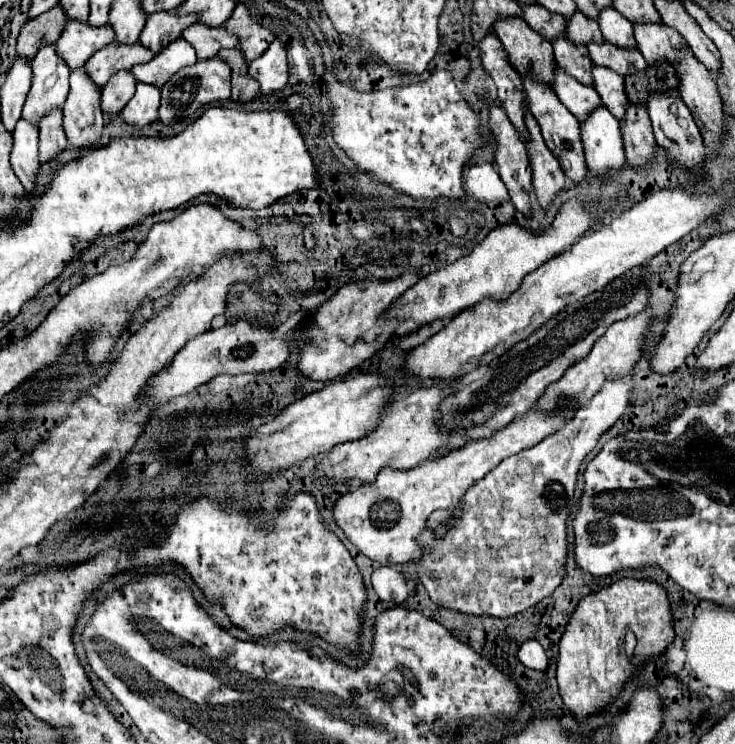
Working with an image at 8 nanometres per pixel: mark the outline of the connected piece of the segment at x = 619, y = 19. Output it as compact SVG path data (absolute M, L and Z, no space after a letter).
M613 6L603 8L597 22L599 22L599 28L601 28L605 40L609 40L617 46L635 46L633 24L621 12L617 12Z

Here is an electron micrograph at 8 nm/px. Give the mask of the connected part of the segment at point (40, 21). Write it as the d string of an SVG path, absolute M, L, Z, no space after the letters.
M61 4L53 6L51 10L43 12L41 16L29 20L17 40L17 54L27 54L27 58L31 60L33 54L37 54L37 50L45 44L53 44L57 42L57 38L61 36L63 28L67 24L67 14L63 10Z

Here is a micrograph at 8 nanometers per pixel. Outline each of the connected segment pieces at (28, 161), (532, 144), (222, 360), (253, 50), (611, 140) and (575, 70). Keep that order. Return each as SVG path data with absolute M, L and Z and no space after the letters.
M19 118L15 130L13 130L13 150L11 150L11 166L15 170L15 176L25 186L25 192L33 192L35 174L39 168L39 156L37 156L37 142L39 142L39 128L37 124Z
M527 112L525 114L525 126L527 126L527 156L533 170L533 188L537 192L537 200L543 208L549 208L549 202L565 186L565 174L557 162L557 158L549 152L541 138L541 130L537 126L537 120Z
M239 318L235 324L225 324L217 330L209 330L189 340L169 370L163 370L153 378L153 400L155 404L183 396L197 386L209 382L217 374L247 374L247 372L269 372L283 366L289 360L289 344L277 334L273 326L257 326L247 318Z
M237 4L225 28L239 36L239 48L245 50L247 62L259 58L265 48L275 40L275 34L269 28L261 26L245 4Z
M605 106L591 110L587 114L587 120L583 120L579 128L587 168L593 174L605 174L607 170L625 166L619 120Z
M565 36L555 38L551 44L555 50L555 62L561 62L561 66L565 66L565 70L569 70L569 74L573 74L573 78L577 78L579 82L591 84L591 58L587 48L581 44L573 44Z

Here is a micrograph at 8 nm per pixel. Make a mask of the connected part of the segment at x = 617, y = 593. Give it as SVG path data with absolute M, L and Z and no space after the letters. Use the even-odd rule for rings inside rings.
M621 578L585 598L579 600L575 612L569 618L569 624L565 626L565 632L559 640L559 660L557 660L557 684L559 684L559 694L575 716L583 718L589 716L601 708L607 706L607 702L619 692L623 682L633 674L633 668L649 658L659 656L665 652L665 648L673 640L673 614L671 606L667 600L665 588L655 582L655 580L635 580L635 578ZM627 630L635 632L637 636L637 648L635 648L635 658L627 658L625 654L625 634Z

